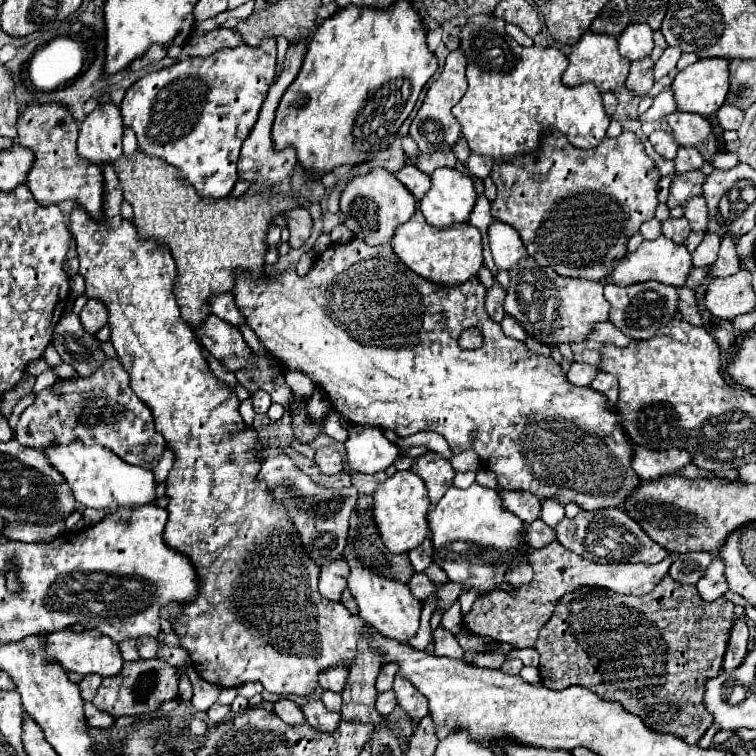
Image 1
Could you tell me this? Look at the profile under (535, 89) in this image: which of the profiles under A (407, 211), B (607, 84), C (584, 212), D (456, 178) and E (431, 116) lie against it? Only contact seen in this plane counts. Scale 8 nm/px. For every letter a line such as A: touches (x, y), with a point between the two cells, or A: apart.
A: apart
B: touches (579, 84)
C: touches (541, 144)
D: apart
E: touches (463, 94)

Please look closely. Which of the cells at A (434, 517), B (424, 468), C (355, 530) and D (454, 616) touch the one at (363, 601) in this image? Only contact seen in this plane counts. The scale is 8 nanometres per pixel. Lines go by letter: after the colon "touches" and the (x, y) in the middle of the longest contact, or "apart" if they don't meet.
A: apart
B: apart
C: touches (371, 571)
D: apart

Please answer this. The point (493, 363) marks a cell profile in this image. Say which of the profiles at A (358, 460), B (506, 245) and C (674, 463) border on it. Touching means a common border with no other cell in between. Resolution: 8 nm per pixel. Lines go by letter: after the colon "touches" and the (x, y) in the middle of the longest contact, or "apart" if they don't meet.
A: touches (368, 424)
B: apart
C: touches (632, 465)

